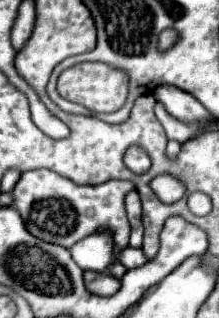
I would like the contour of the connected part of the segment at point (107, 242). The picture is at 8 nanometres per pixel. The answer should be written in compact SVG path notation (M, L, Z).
M99 231L95 235L89 235L71 247L73 261L83 271L85 269L107 271L113 263L113 253L115 245L113 245L113 235L109 231Z

